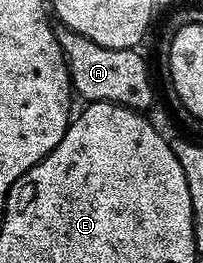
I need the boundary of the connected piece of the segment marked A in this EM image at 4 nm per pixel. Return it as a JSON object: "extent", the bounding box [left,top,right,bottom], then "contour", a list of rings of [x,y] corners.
{"extent":[55,25,154,111],"contour":[[[58,25],[55,33],[57,43],[65,57],[69,69],[69,81],[72,89],[86,103],[114,102],[117,106],[126,106],[128,110],[148,111],[154,105],[153,78],[149,75],[149,66],[145,58],[136,49],[120,50],[119,48],[103,48],[103,44],[95,44],[81,36],[79,32]]]}

